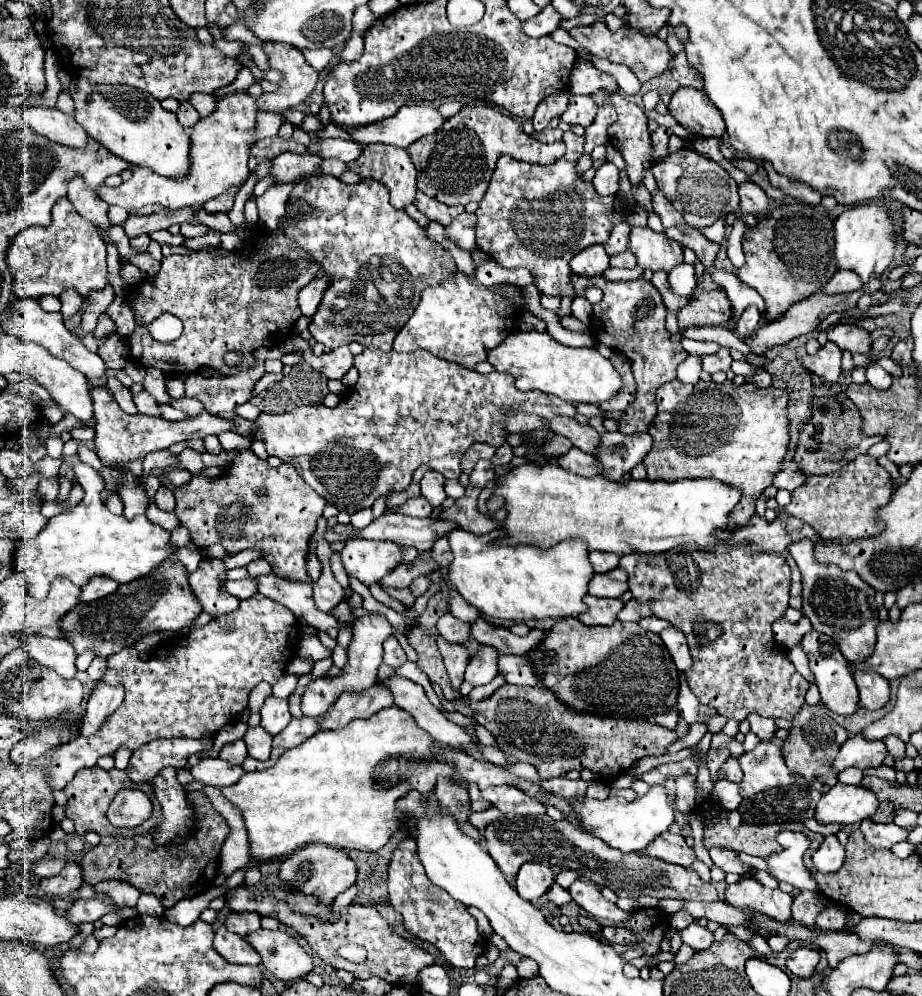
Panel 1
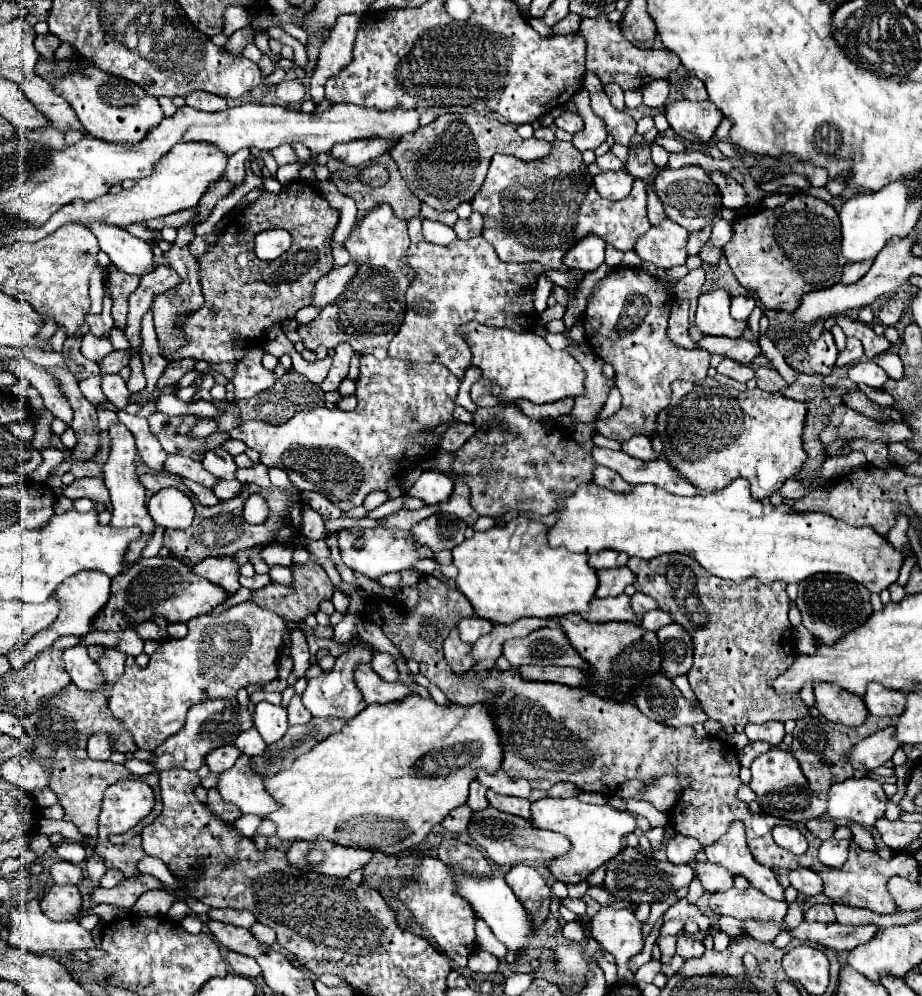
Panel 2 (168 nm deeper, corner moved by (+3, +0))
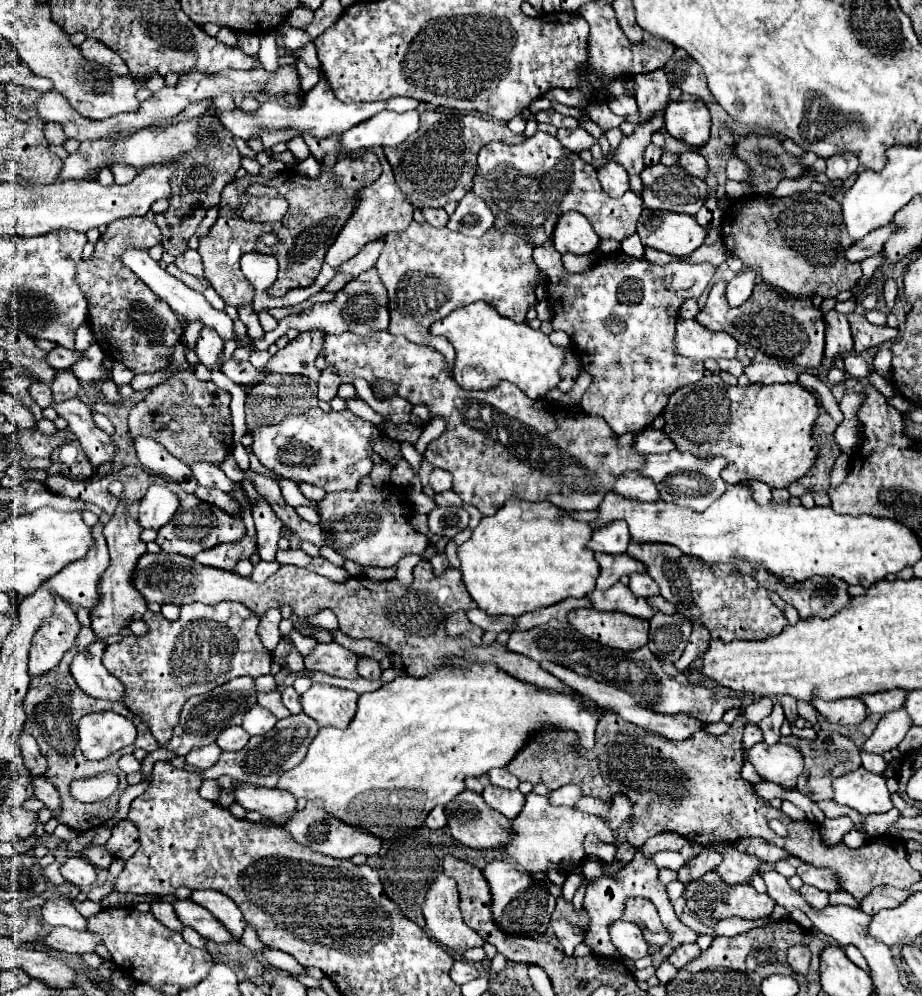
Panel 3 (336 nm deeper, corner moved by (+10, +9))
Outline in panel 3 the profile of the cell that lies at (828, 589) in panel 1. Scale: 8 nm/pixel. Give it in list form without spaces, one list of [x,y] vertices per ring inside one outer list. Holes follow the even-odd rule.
[[[760,568],[760,572],[756,572],[756,580],[770,592],[778,592],[780,598],[792,604],[804,620],[812,616],[832,618],[836,612],[844,610],[852,602],[852,596],[848,594],[850,584],[838,578],[812,576],[786,588],[784,582],[770,582],[770,574]]]

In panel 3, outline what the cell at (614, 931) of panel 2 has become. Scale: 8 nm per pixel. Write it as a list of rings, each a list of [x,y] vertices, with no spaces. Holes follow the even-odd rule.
[[[616,920],[610,926],[612,926],[610,928],[612,944],[618,948],[620,956],[630,958],[630,960],[638,960],[638,958],[648,954],[646,940],[642,938],[642,932],[636,924],[626,922],[626,920]]]

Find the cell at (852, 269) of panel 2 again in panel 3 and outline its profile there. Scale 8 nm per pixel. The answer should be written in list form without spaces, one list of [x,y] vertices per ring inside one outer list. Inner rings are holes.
[[[888,224],[888,226],[884,226],[884,228],[878,228],[878,230],[872,232],[872,234],[868,234],[866,238],[854,242],[854,244],[844,252],[844,258],[846,258],[848,262],[862,262],[864,258],[874,256],[876,252],[882,250],[882,244],[884,244],[886,238],[890,236],[892,228],[894,228],[894,226]]]

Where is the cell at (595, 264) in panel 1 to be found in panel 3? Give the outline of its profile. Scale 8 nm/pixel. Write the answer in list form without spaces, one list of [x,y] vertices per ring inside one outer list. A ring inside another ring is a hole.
[[[566,212],[564,216],[560,216],[554,228],[552,242],[560,254],[590,254],[598,248],[600,238],[586,216],[582,216],[580,212]]]

